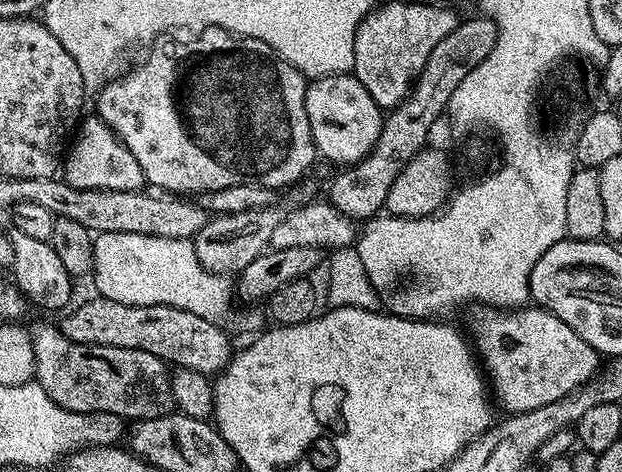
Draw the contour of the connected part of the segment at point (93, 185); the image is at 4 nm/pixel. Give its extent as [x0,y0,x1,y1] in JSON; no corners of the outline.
[61,118,145,191]

